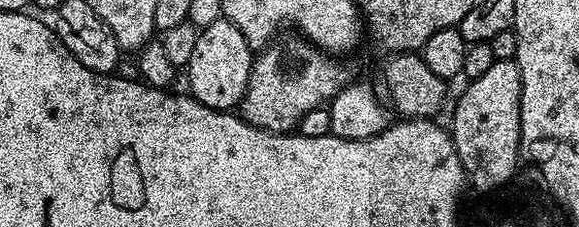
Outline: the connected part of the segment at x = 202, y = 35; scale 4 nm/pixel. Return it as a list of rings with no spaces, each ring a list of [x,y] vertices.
[[[222,17],[219,21],[200,28],[187,68],[188,94],[216,111],[228,111],[236,108],[242,97],[245,96],[254,58],[254,48],[250,47],[249,42],[243,37],[243,33],[239,33],[239,29],[235,29],[235,25],[231,25],[229,19]]]

